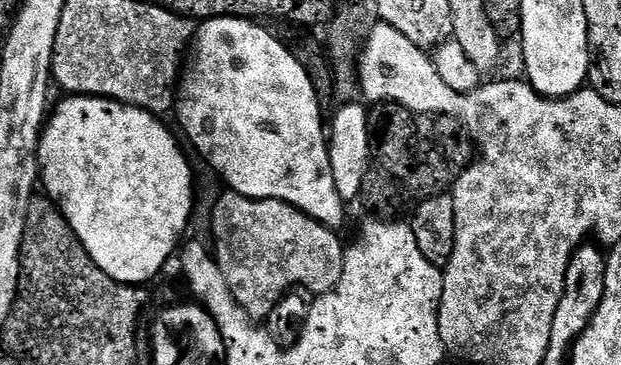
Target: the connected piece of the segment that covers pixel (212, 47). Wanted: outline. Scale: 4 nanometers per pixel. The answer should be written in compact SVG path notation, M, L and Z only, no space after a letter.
M224 16L223 18L215 18L214 20L206 20L196 29L195 32L195 48L197 44L197 57L193 60L193 69L186 71L183 76L183 83L177 89L177 98L175 101L175 111L177 113L177 118L182 124L182 132L187 134L187 138L190 142L194 144L195 150L203 156L203 158L208 162L210 167L220 176L220 179L224 181L226 185L232 191L238 192L240 196L245 197L246 200L282 200L284 204L290 204L295 206L301 212L306 212L310 218L317 220L321 224L326 224L327 227L334 230L341 230L341 227L345 224L345 208L347 208L346 201L342 200L339 190L335 190L335 178L331 174L331 158L329 157L329 141L327 139L327 124L321 121L321 112L323 112L323 105L317 101L317 95L315 94L315 86L311 86L311 78L307 78L307 70L303 70L303 66L299 66L299 62L295 62L293 55L289 53L288 47L284 43L281 44L268 32L265 28L260 28L262 25L260 23L251 20L240 20L237 16Z

